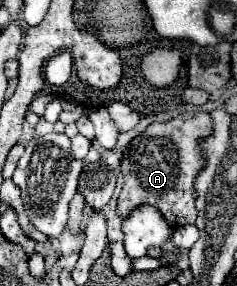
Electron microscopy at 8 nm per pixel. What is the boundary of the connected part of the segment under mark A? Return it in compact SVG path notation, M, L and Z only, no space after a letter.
M183 112L169 122L151 124L131 142L123 156L121 172L125 176L125 186L117 200L117 214L125 216L135 206L149 204L155 206L171 226L195 224L195 178L205 166L201 140L211 134L213 120L209 112Z

